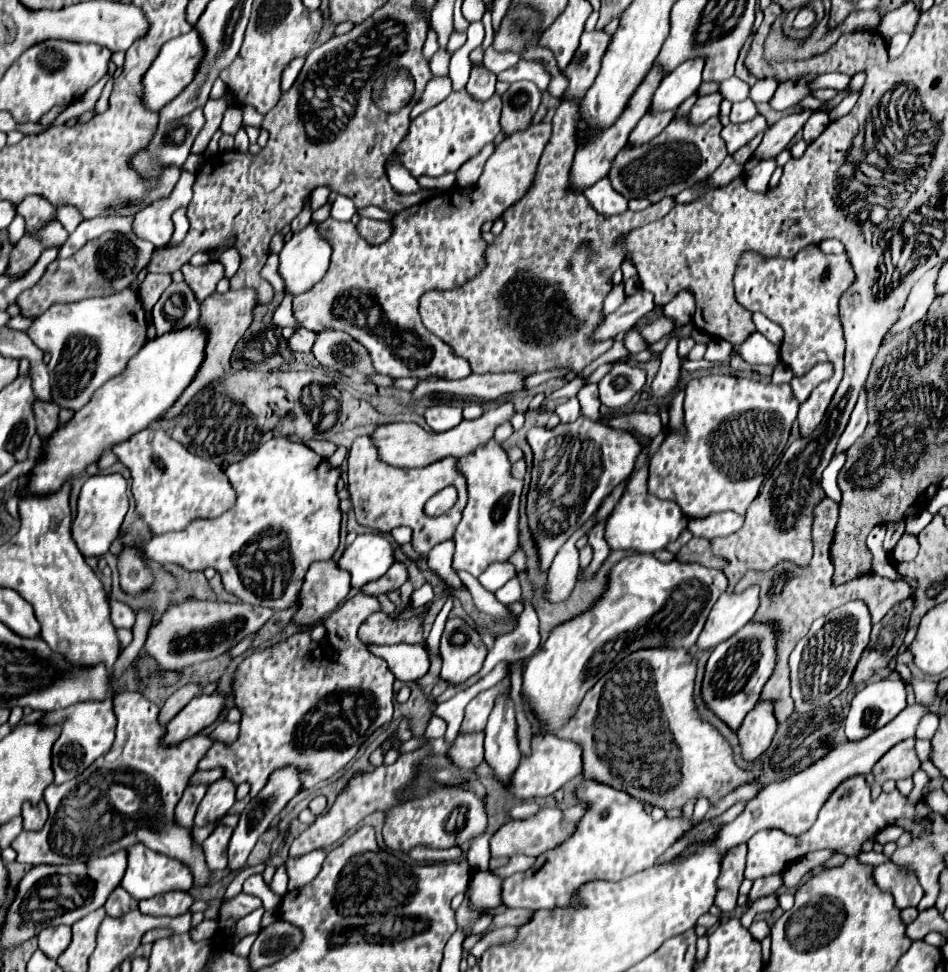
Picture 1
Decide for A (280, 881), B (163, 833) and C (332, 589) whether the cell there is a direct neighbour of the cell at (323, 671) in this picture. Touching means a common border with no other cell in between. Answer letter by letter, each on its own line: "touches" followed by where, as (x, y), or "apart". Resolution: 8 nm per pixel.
A: apart
B: touches (204, 756)
C: touches (330, 612)

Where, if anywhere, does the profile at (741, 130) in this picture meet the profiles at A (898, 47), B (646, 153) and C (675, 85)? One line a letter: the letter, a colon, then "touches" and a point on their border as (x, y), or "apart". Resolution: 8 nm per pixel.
A: apart
B: touches (723, 141)
C: apart

